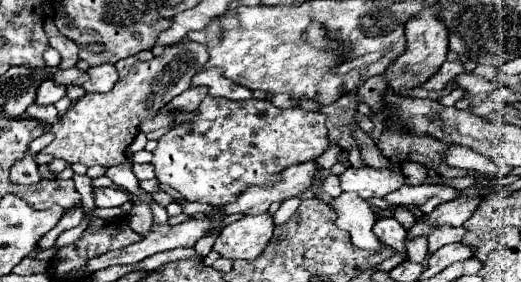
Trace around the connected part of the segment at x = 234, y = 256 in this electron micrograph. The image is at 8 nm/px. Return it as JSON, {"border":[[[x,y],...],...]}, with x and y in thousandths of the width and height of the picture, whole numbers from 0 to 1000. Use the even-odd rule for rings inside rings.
{"border":[[[468,766],[464,780],[426,809],[411,887],[438,922],[488,922],[514,872],[526,823],[522,766]]]}

